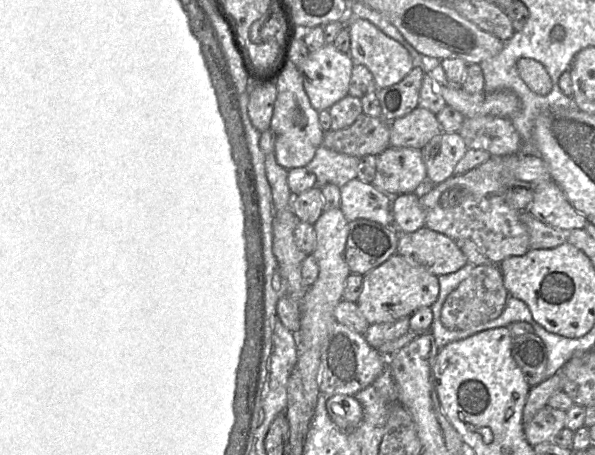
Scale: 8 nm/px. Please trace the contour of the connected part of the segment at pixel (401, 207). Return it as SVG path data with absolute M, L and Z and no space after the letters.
M407 193L392 198L393 227L399 233L410 233L425 226L425 214L420 196Z

